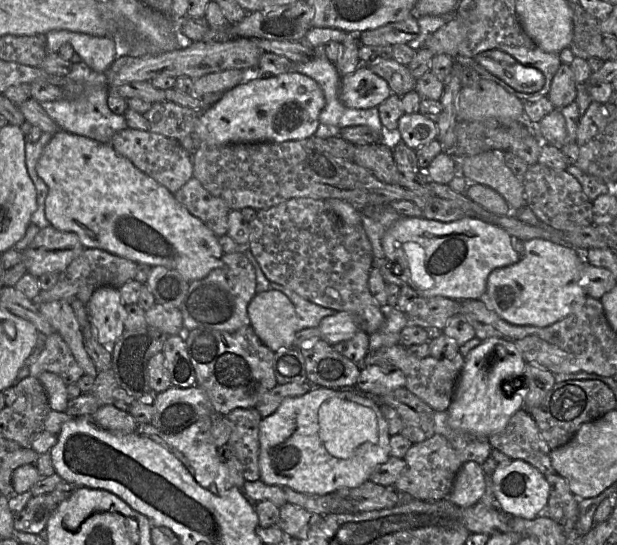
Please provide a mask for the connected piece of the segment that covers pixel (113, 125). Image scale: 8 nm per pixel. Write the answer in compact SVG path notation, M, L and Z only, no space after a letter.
M76 52L73 54L71 62L74 63L74 66L65 76L67 97L61 100L43 101L40 102L40 105L62 130L102 143L110 143L112 137L119 131L128 128L128 125L123 115L116 115L108 107L107 96L110 87L107 83L107 71L99 73L92 70L81 61Z

